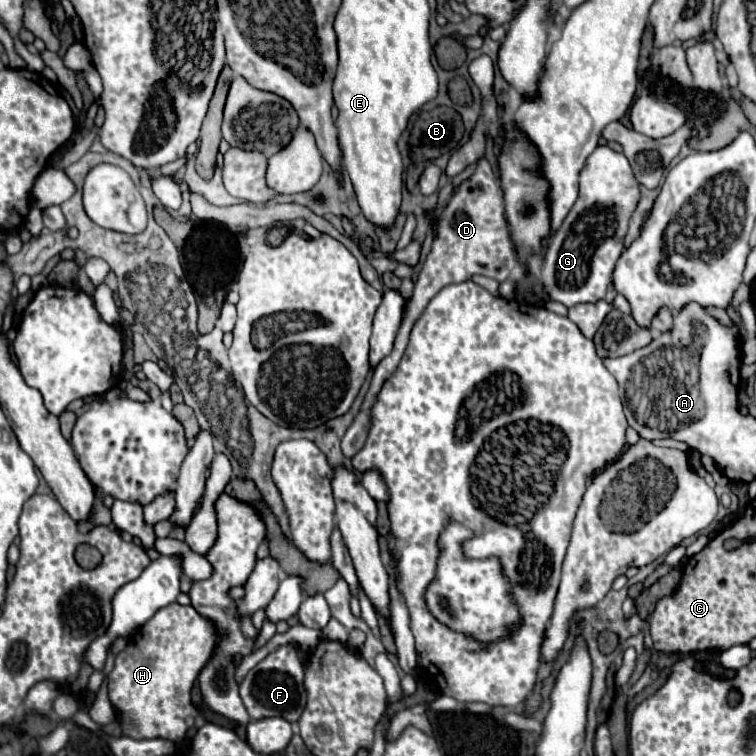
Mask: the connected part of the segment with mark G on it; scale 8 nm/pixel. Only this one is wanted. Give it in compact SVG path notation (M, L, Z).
M601 145L589 155L579 173L579 197L543 253L541 283L549 299L573 307L579 303L595 303L605 297L615 261L625 247L623 239L627 235L629 219L641 197L639 187L641 185L623 153Z

